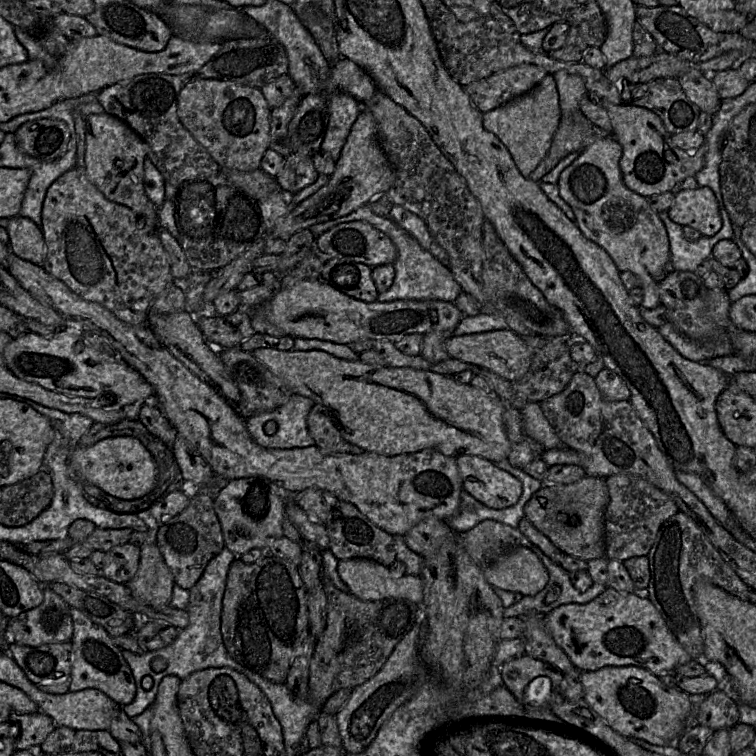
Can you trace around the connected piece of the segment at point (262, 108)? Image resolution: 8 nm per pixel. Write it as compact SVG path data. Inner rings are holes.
M198 79L186 84L178 96L177 114L190 132L221 168L244 172L260 168L270 142L270 111L261 90L216 79Z

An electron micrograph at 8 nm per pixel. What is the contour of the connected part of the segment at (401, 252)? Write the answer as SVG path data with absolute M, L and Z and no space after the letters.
M368 204L359 207L346 216L314 224L308 229L310 229L315 237L318 237L338 224L357 220L365 221L384 232L397 247L398 255L393 263L396 270L395 279L392 286L386 292L379 293L378 301L440 300L454 302L461 292L463 292L460 284L455 280L448 267L444 266L429 251L424 249L408 231L396 224L390 217L382 217L375 214Z

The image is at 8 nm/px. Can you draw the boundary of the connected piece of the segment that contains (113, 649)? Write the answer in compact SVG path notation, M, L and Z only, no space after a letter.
M71 608L73 635L70 640L73 650L71 684L69 691L96 688L115 701L119 706L130 704L136 695L135 680L129 664L103 627L92 622L78 609Z

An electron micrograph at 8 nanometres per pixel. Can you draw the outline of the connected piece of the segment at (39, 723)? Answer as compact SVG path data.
M40 711L32 714L11 714L8 722L20 727L20 734L15 743L16 750L38 750L57 726L51 717Z

